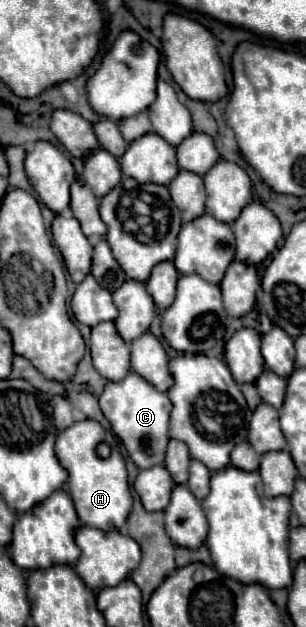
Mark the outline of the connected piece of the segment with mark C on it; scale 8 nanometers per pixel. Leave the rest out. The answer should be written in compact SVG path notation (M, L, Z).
M128 373L120 383L108 383L100 395L100 409L110 421L112 431L126 447L130 459L140 469L148 469L164 463L166 445L168 445L168 423L172 403L166 393L156 391L146 379L140 379L136 373Z

